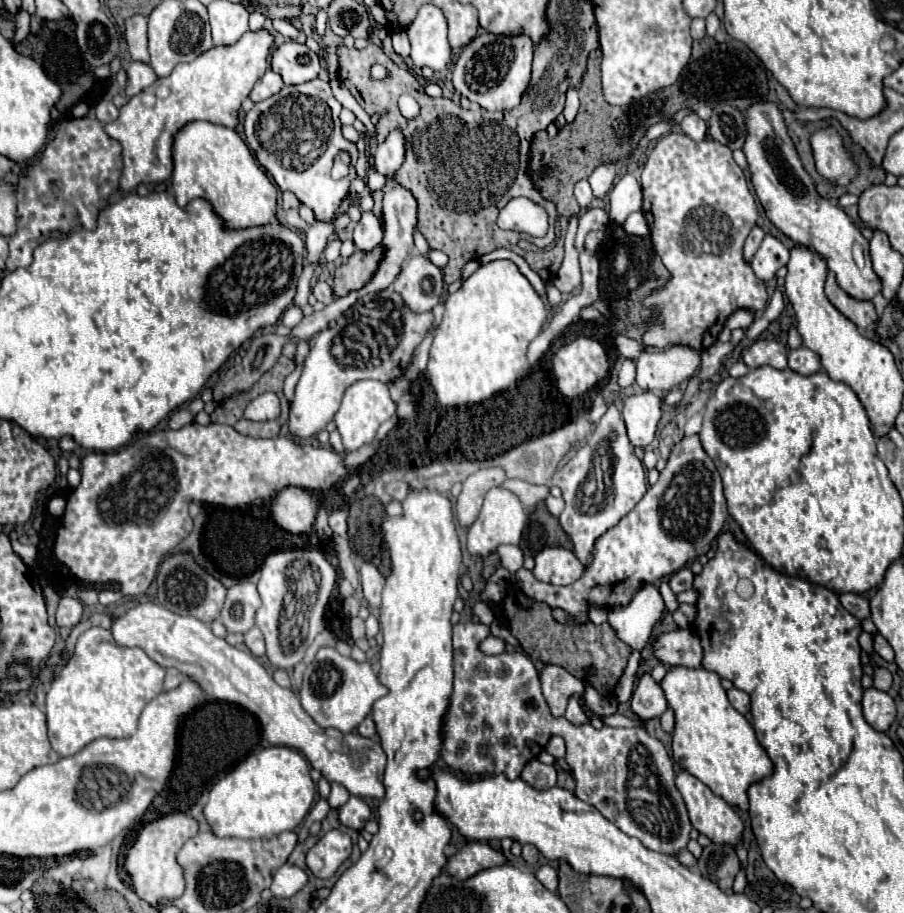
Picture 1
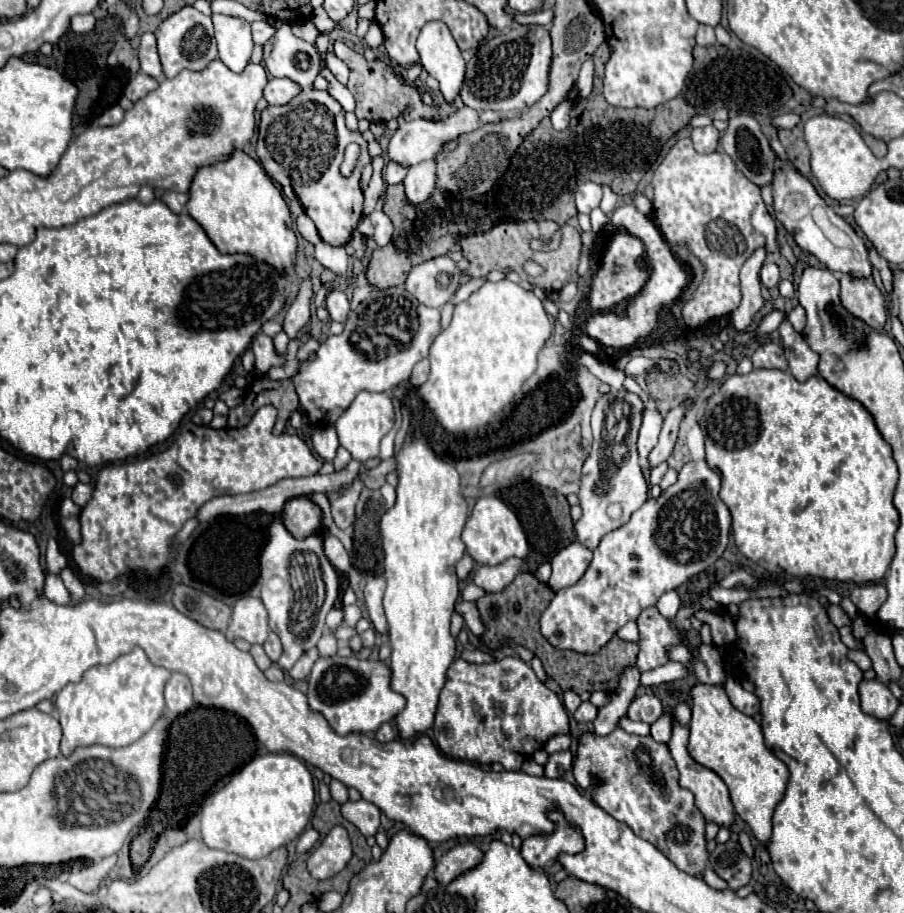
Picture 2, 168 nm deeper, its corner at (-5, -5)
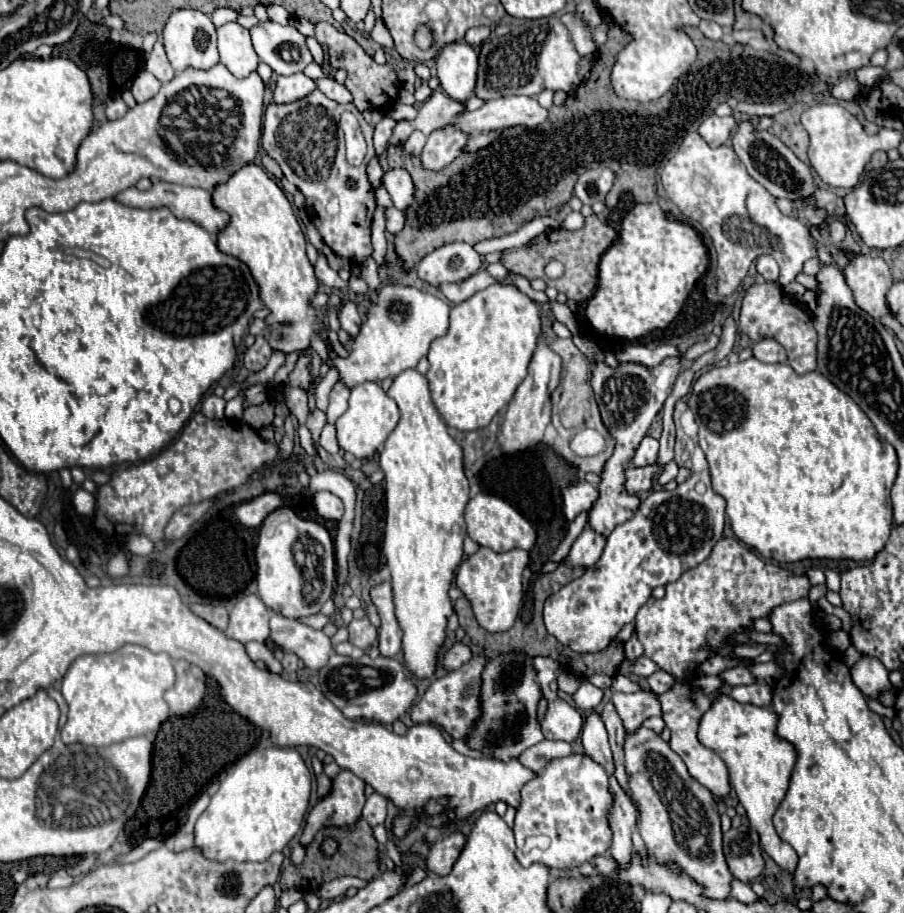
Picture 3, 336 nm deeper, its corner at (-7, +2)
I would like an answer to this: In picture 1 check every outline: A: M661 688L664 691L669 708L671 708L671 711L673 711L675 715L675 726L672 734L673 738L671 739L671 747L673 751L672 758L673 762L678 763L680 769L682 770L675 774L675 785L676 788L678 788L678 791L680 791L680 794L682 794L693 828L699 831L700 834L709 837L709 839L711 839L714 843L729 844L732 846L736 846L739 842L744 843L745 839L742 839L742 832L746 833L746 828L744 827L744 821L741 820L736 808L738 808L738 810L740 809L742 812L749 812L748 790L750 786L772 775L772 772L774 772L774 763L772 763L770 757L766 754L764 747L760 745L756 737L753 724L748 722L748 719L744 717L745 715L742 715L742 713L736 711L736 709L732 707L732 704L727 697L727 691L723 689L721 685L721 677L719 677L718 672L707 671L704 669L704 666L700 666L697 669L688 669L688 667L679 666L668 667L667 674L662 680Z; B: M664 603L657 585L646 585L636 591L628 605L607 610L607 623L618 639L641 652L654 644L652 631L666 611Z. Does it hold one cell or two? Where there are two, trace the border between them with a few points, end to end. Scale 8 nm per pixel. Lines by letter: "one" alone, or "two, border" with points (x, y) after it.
A: two, border (682, 770), (687, 770), (699, 778), (735, 809)
B: one

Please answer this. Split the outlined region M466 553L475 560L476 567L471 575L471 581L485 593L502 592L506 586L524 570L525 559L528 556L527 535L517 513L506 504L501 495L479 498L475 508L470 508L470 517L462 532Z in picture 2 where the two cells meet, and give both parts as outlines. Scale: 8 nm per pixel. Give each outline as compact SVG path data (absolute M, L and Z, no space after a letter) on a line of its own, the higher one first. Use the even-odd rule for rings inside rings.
M497 495L497 498L495 496L479 498L475 508L472 504L470 517L468 517L462 532L462 540L465 543L466 553L475 560L476 566L496 566L512 557L525 560L528 553L531 552L522 522L501 495Z
M509 558L496 566L478 565L471 575L471 581L485 593L502 592L506 586L524 570L525 560L520 558Z

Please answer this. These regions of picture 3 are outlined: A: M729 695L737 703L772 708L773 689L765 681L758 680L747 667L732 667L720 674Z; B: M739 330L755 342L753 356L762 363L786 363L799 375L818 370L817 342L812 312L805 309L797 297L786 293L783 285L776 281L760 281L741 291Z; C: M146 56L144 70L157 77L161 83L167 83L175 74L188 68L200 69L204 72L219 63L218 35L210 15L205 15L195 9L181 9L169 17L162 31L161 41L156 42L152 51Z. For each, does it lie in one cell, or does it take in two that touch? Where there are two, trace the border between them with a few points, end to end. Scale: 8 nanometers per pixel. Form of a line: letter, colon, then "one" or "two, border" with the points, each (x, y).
A: two, border (757, 681), (750, 684), (735, 685), (729, 689)
B: two, border (755, 342), (766, 336), (774, 338), (784, 349), (788, 361)
C: two, border (161, 40), (166, 57), (176, 73)

